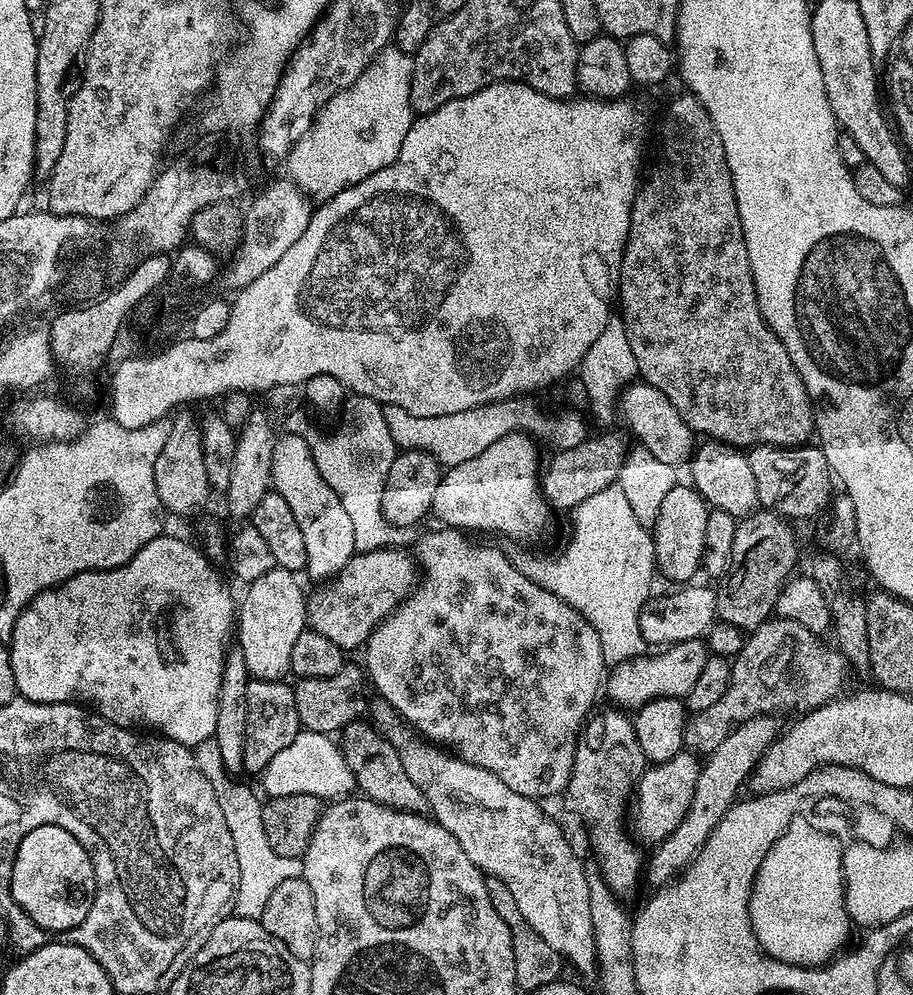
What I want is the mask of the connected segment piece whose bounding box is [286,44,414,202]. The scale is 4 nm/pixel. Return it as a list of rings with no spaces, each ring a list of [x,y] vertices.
[[[388,45],[349,88],[324,104],[306,134],[298,138],[286,157],[287,179],[305,196],[323,202],[390,166],[398,158],[414,119],[411,85],[412,56]]]

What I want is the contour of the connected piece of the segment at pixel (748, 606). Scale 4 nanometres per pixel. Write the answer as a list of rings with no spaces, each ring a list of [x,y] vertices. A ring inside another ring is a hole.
[[[757,510],[749,516],[737,519],[730,563],[726,568],[728,577],[721,582],[720,588],[715,589],[716,615],[723,623],[741,630],[751,630],[775,613],[778,596],[794,572],[788,565],[788,560],[792,564],[800,560],[800,544],[796,541],[795,530],[791,527],[795,528],[785,517],[771,510]]]

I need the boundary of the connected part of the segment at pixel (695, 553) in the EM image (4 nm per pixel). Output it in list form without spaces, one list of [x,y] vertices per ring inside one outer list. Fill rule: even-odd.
[[[677,482],[670,490],[670,494],[666,494],[666,498],[662,498],[662,506],[658,506],[658,514],[650,528],[654,554],[656,555],[656,566],[661,577],[664,575],[668,580],[684,580],[680,582],[691,581],[688,579],[699,570],[700,560],[702,564],[706,556],[704,531],[709,511],[709,505],[705,504],[699,492],[688,482]]]

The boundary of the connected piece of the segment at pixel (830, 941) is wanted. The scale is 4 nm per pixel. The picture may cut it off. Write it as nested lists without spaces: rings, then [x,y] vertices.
[[[793,824],[788,836],[780,841],[776,851],[768,858],[768,863],[764,864],[752,913],[756,922],[752,933],[768,955],[787,964],[801,966],[823,966],[829,963],[845,947],[844,939],[847,938],[850,927],[850,921],[845,918],[844,912],[840,912],[839,871],[833,844],[823,836],[816,835],[806,824]]]

